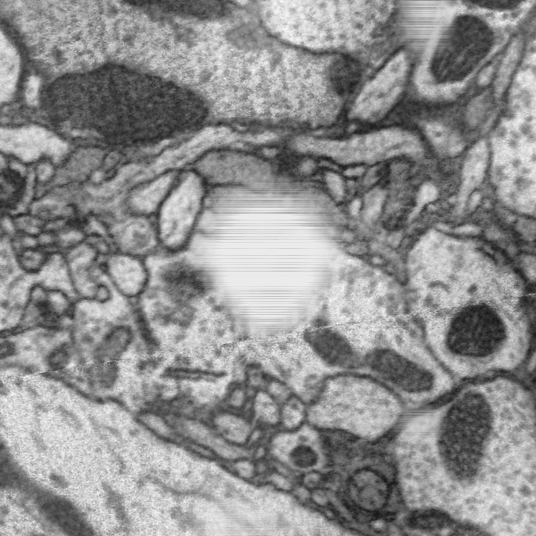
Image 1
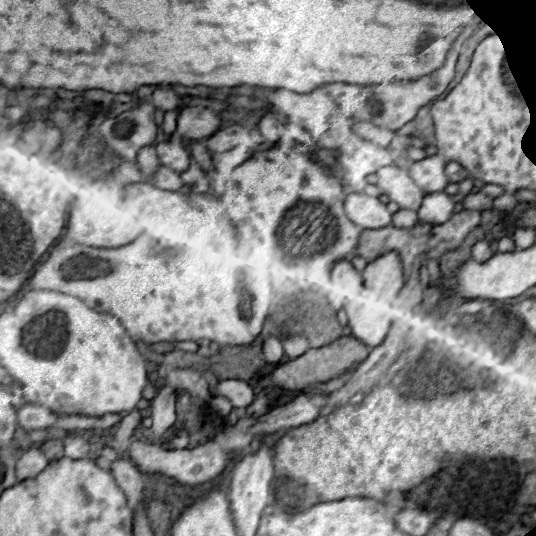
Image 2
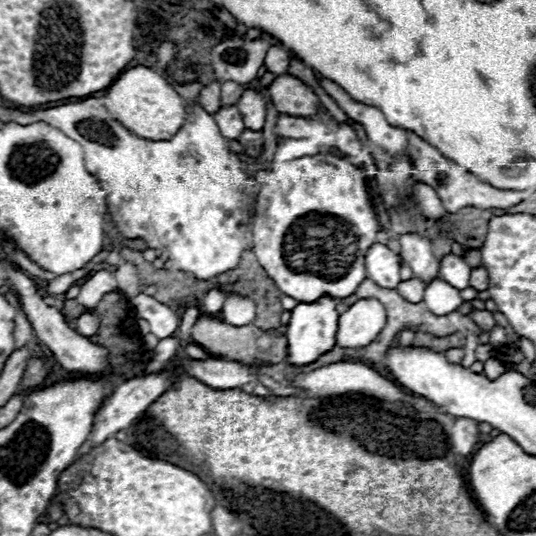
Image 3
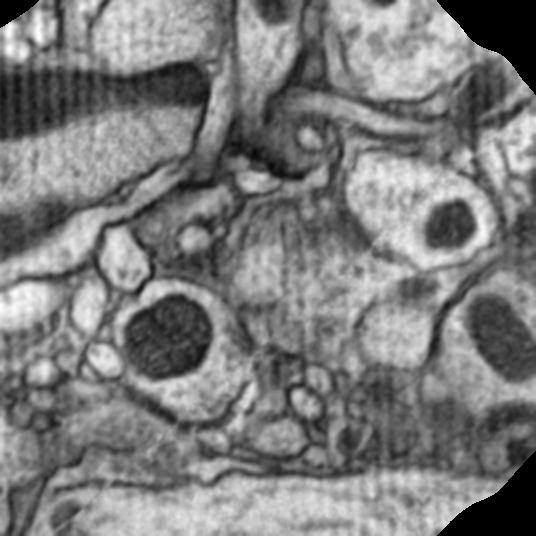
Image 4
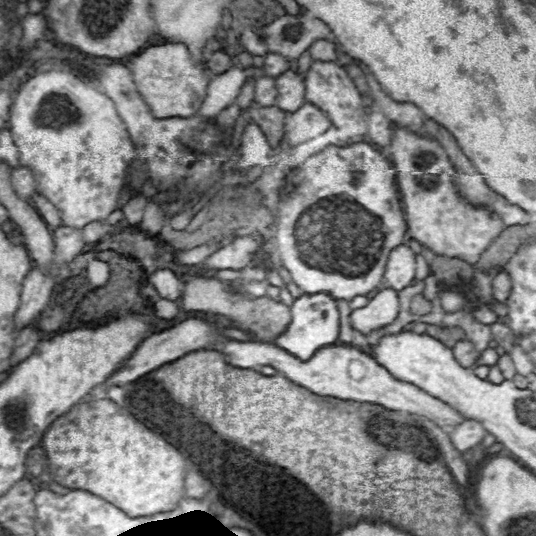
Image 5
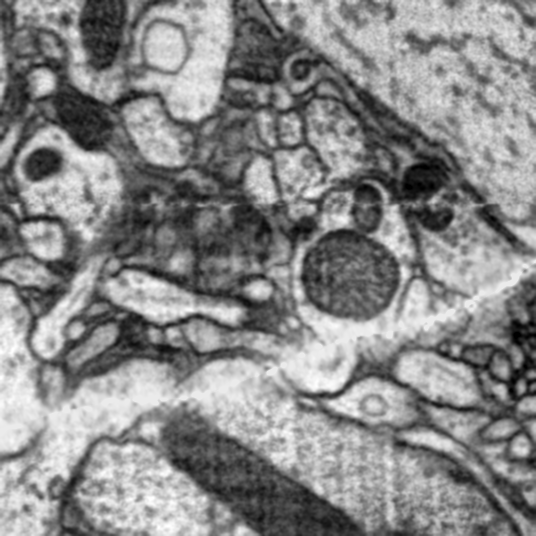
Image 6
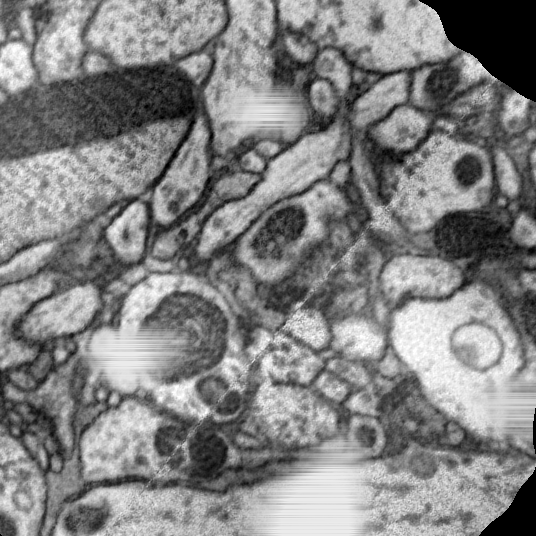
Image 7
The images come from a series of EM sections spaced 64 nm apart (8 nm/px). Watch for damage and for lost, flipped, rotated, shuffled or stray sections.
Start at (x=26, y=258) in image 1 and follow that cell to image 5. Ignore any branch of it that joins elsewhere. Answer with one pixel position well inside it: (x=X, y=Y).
(x=502, y=285)

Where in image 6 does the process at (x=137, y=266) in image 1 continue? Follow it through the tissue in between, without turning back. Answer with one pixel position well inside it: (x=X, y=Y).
(x=418, y=300)

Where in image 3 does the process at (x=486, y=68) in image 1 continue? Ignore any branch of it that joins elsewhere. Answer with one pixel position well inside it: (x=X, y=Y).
(x=3, y=418)

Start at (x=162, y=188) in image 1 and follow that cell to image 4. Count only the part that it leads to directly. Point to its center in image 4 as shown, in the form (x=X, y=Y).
(x=86, y=302)

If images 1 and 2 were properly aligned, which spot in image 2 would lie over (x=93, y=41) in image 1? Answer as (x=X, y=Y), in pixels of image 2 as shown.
(x=523, y=402)

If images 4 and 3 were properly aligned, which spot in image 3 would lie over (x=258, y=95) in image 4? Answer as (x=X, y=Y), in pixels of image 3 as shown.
(x=101, y=381)

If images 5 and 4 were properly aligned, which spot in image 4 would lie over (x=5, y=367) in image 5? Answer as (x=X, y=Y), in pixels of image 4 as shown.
(x=309, y=8)

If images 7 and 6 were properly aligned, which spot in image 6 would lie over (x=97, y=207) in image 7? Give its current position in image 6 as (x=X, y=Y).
(x=323, y=416)

